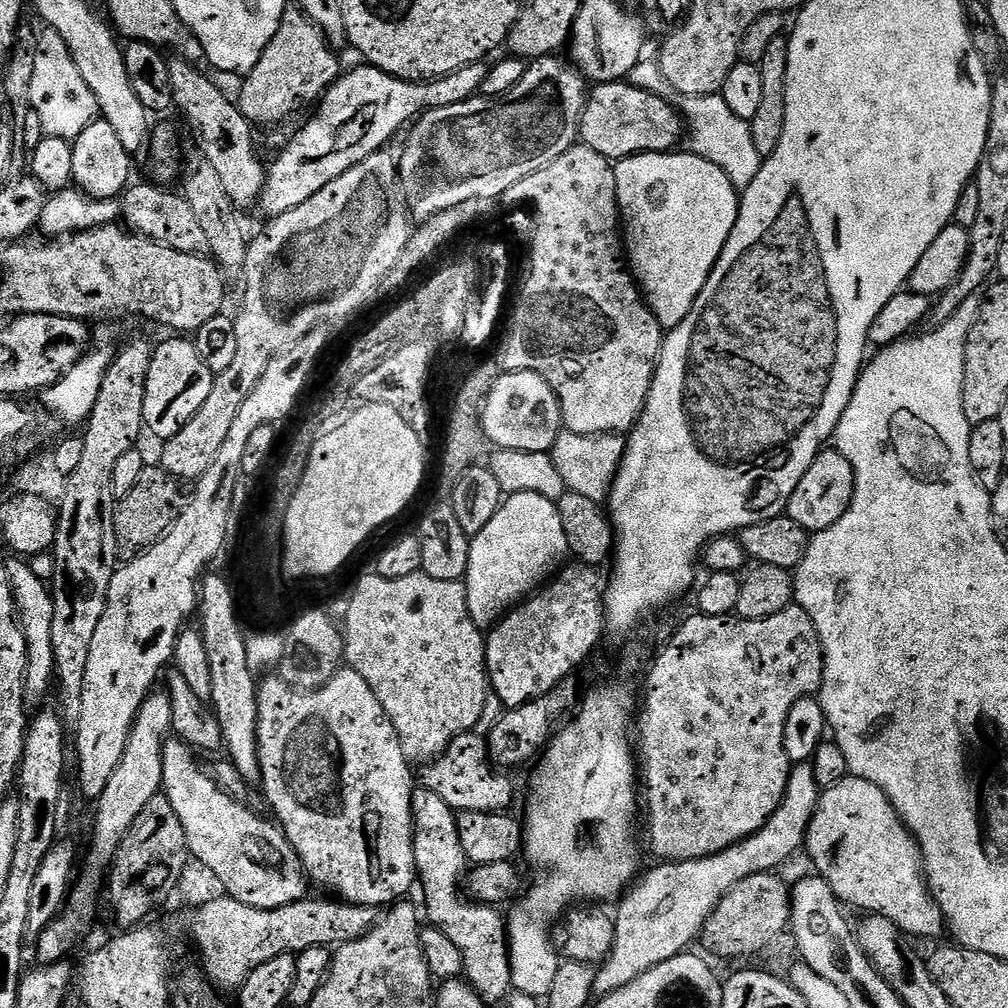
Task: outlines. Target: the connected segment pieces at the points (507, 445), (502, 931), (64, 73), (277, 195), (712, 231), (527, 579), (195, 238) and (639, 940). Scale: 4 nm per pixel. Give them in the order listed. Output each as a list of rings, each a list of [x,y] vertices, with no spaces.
[[[504,372],[497,376],[482,414],[489,445],[510,451],[551,453],[563,423],[564,415],[554,390],[533,372]]]
[[[417,787],[412,793],[412,827],[416,829],[414,858],[419,887],[424,887],[424,908],[431,927],[441,928],[462,953],[463,979],[483,998],[485,1005],[503,1005],[513,995],[512,963],[508,957],[508,929],[499,907],[478,904],[462,894],[466,861],[458,836],[457,813],[438,794]]]
[[[45,27],[43,31],[37,38],[31,111],[38,114],[38,122],[42,122],[45,136],[71,142],[78,134],[82,134],[82,130],[86,130],[86,126],[101,119],[98,98],[94,98],[82,74],[78,74],[78,66],[74,66],[74,58],[70,58],[70,50],[66,50],[66,42],[62,42],[62,34],[49,27]]]
[[[481,62],[462,66],[436,80],[419,81],[403,80],[371,66],[363,67],[349,72],[347,69],[325,90],[315,105],[316,113],[293,134],[280,157],[270,164],[264,177],[264,193],[258,201],[259,207],[264,207],[265,217],[281,216],[286,210],[294,210],[294,206],[302,206],[306,198],[314,198],[322,186],[381,151],[399,128],[407,129],[413,123],[415,116],[417,119],[434,108],[472,99],[480,92],[489,69],[487,63]]]
[[[687,150],[644,152],[641,156],[615,161],[614,167],[622,239],[632,279],[644,303],[654,318],[658,318],[660,327],[674,329],[690,314],[702,286],[706,286],[706,278],[722,254],[722,246],[726,246],[726,238],[730,238],[730,230],[734,230],[734,222],[738,222],[741,193],[714,162],[706,162],[706,158],[694,156]]]
[[[536,492],[514,493],[501,503],[499,510],[482,526],[478,535],[470,540],[468,573],[462,581],[468,599],[470,618],[482,630],[491,629],[500,623],[517,604],[528,599],[545,582],[553,579],[565,567],[570,553],[566,542],[566,530],[562,530],[562,518],[556,509],[556,501]]]
[[[159,183],[136,184],[123,193],[122,196],[122,224],[129,232],[138,236],[144,236],[147,240],[153,240],[155,244],[168,244],[174,250],[182,254],[194,254],[195,256],[208,252],[206,234],[190,202],[179,192],[167,192],[167,187]]]
[[[811,763],[795,765],[788,775],[788,789],[778,810],[774,810],[762,830],[725,852],[701,860],[664,862],[653,872],[645,871],[635,887],[619,901],[620,909],[614,912],[614,946],[596,973],[596,992],[607,994],[618,990],[646,974],[646,970],[687,953],[695,940],[697,943],[704,923],[730,889],[754,874],[776,870],[779,864],[786,863],[796,851],[804,848],[808,824],[812,821],[821,791]]]

